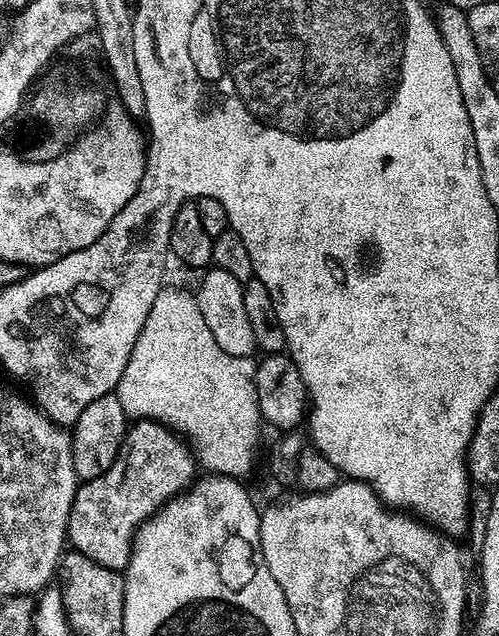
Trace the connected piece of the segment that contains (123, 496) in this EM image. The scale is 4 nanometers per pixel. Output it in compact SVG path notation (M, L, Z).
M153 419L137 420L122 439L116 461L112 461L110 468L100 477L85 480L74 494L70 520L66 526L69 546L84 553L84 557L92 557L92 561L96 561L96 565L104 565L104 569L125 572L130 563L130 552L134 549L134 532L147 523L169 499L181 495L195 482L194 467L196 471L196 456L183 436Z

